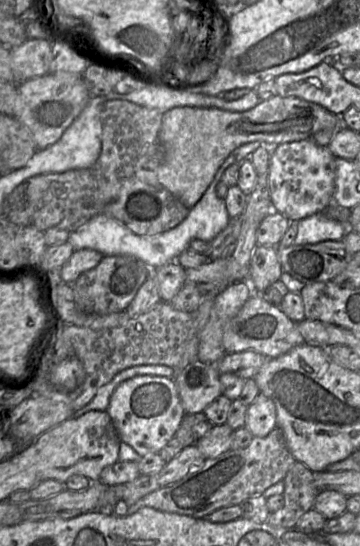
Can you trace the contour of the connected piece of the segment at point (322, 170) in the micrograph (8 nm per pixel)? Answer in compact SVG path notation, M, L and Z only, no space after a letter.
M311 138L272 146L268 168L272 210L281 213L290 221L299 221L327 209L332 203L334 191L335 158L327 147L319 146Z

